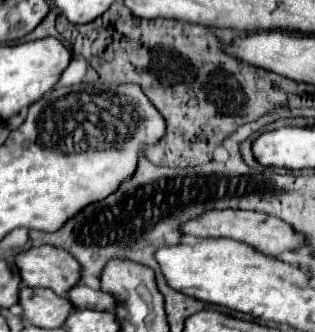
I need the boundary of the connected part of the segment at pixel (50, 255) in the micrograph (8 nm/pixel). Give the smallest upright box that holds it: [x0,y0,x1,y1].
[16,246,82,294]

